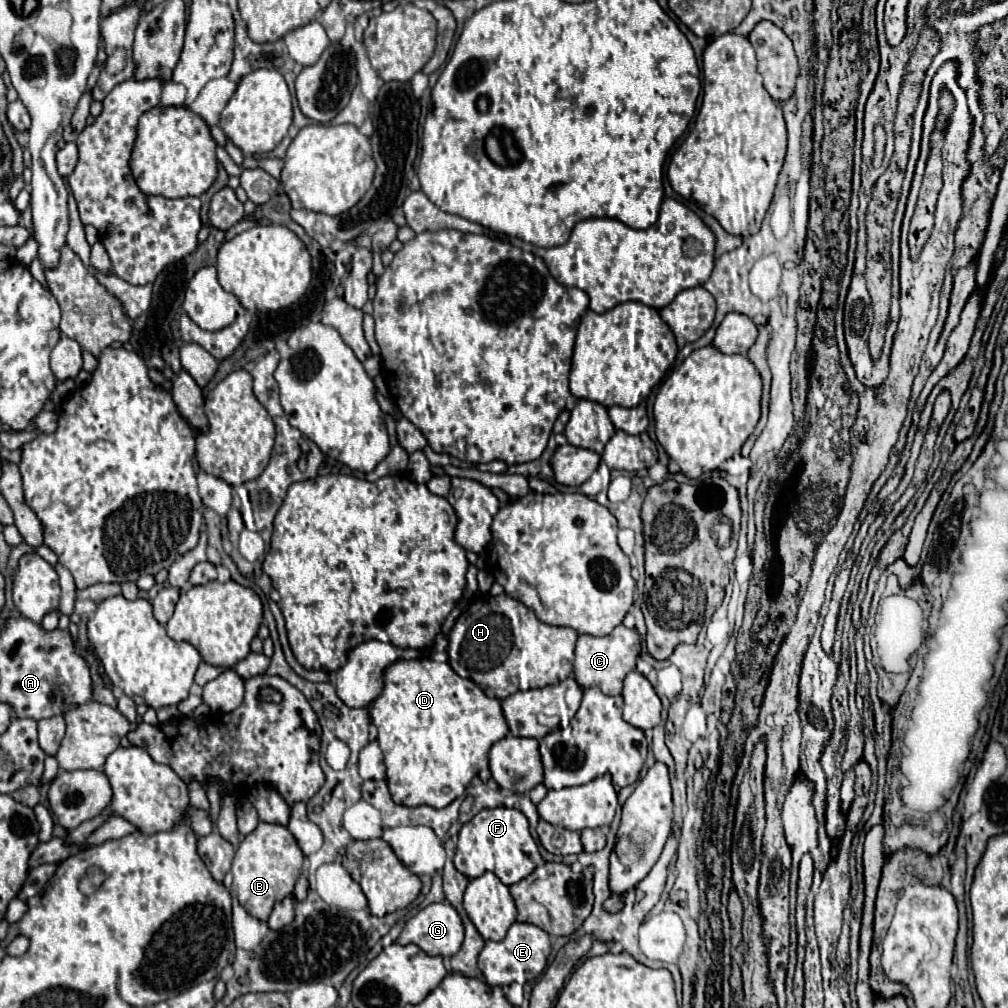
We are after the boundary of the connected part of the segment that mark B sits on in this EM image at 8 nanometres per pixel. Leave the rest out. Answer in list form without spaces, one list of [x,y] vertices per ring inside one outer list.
[[[259,822],[259,826],[249,836],[245,836],[245,840],[237,848],[231,868],[233,874],[231,892],[237,894],[241,906],[251,916],[267,920],[273,910],[273,904],[293,894],[293,886],[301,874],[303,860],[305,856],[299,850],[299,844],[295,842],[295,836],[287,830],[287,826]]]

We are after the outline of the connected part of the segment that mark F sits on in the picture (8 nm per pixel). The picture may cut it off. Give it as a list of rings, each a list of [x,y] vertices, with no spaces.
[[[505,806],[485,808],[477,812],[459,832],[459,842],[455,850],[455,868],[467,878],[479,878],[483,872],[497,872],[499,876],[509,874],[509,878],[501,878],[501,882],[505,886],[511,886],[529,876],[539,864],[543,864],[543,858],[537,850],[535,840],[531,838],[529,822],[523,816],[523,812],[515,808]]]

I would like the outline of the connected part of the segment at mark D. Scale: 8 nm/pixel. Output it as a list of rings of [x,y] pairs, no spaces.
[[[423,656],[423,658],[417,658],[417,660],[399,660],[395,664],[391,664],[389,668],[383,670],[383,690],[381,694],[371,702],[369,706],[369,716],[371,716],[371,722],[377,726],[377,742],[379,742],[379,748],[385,756],[385,766],[387,766],[387,786],[391,790],[391,796],[397,804],[403,804],[403,806],[433,806],[433,808],[445,808],[449,806],[453,800],[457,800],[459,796],[465,794],[465,788],[469,786],[471,778],[477,775],[483,769],[489,769],[489,750],[491,746],[505,738],[509,734],[509,728],[507,728],[507,722],[505,722],[505,716],[503,716],[503,710],[501,710],[501,702],[497,698],[489,698],[487,694],[483,694],[483,690],[471,682],[471,680],[465,680],[465,678],[459,678],[459,674],[455,674],[455,670],[451,670],[451,666],[447,662],[435,662],[433,658],[429,656]]]

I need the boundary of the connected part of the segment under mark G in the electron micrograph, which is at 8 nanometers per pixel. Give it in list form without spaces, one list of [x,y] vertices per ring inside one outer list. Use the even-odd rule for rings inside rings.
[[[449,902],[429,904],[407,920],[399,944],[417,944],[427,954],[453,956],[463,944],[463,924]]]

